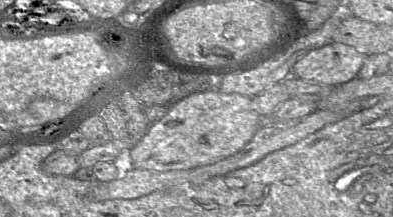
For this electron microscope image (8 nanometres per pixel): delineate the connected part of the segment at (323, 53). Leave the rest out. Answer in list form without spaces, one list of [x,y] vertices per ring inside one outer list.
[[[331,42],[301,57],[291,76],[330,87],[340,86],[358,77],[365,57],[353,46]]]

